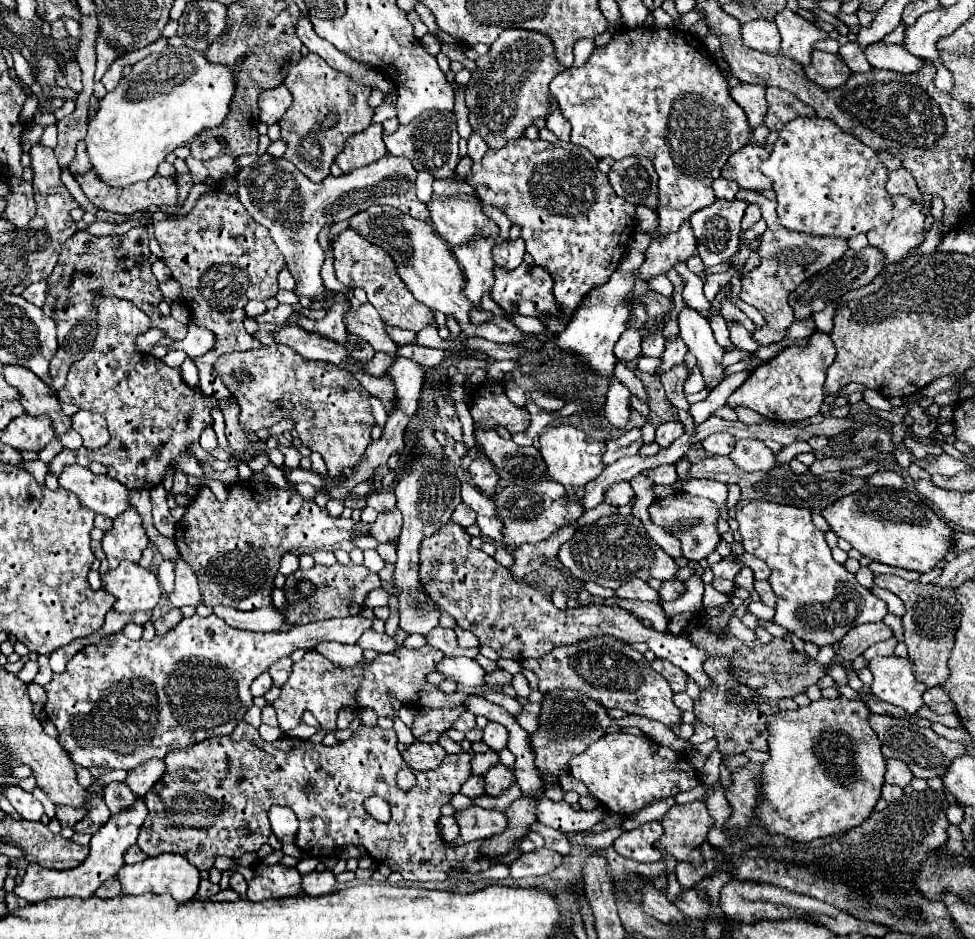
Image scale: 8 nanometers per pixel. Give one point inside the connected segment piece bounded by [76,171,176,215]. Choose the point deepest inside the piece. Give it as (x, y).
(159, 190)

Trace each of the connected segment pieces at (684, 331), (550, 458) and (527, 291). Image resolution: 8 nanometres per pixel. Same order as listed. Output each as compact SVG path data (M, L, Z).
M684 305L684 309L678 315L678 327L680 327L680 337L688 345L688 351L698 359L706 385L716 387L724 379L722 373L724 349L716 343L708 319L700 315L696 309Z
M570 425L552 427L546 433L542 433L540 435L540 453L546 463L546 471L548 471L546 475L564 485L566 501L572 501L572 503L580 503L580 497L574 493L574 487L584 487L588 481L596 479L606 469L606 465L602 461L602 455L606 453L606 443L592 439L584 431L570 427Z
M520 265L514 271L494 269L496 283L492 287L492 299L504 309L520 315L540 317L540 313L552 313L556 301L552 297L552 277L536 265Z

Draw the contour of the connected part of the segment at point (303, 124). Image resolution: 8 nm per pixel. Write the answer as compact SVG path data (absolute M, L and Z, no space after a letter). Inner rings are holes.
M308 53L302 57L284 79L294 101L280 119L282 137L288 145L284 157L292 161L310 181L322 181L330 175L330 165L336 153L344 147L348 135L364 131L374 117L374 109L368 105L370 89L356 83L350 75L332 69L320 55Z

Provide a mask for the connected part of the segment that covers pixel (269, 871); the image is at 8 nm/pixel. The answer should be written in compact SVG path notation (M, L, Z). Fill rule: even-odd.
M258 865L256 877L248 881L248 899L250 901L266 901L270 897L282 899L298 895L302 883L302 875L294 867L276 865Z

